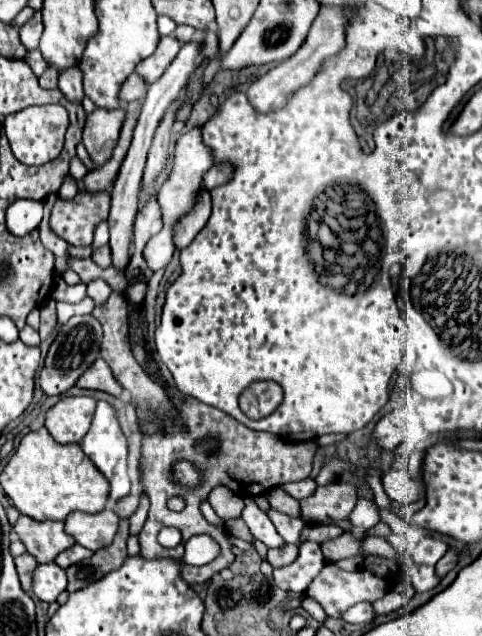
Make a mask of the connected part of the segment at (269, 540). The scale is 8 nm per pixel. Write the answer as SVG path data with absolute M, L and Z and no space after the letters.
M245 498L245 510L243 510L241 518L249 526L255 540L261 540L269 548L283 548L285 546L283 538L279 538L279 532L273 526L273 522L267 518L267 514L263 510L259 510L255 506L253 498Z

